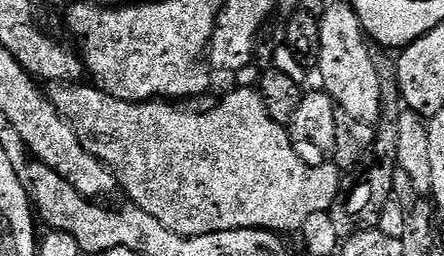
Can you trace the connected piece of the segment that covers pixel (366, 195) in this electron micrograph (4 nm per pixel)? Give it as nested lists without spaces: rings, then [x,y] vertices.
[[[394,123],[381,125],[371,148],[369,144],[364,151],[362,160],[340,179],[337,198],[330,206],[329,215],[341,238],[349,237],[355,232],[364,232],[365,229],[374,228],[380,223],[379,215],[382,214],[387,199],[391,200],[393,196],[394,174],[397,171],[395,130]]]

